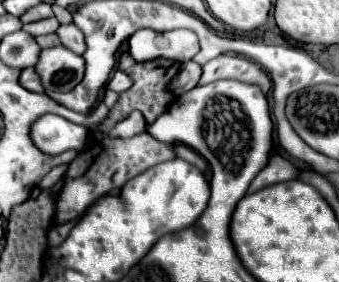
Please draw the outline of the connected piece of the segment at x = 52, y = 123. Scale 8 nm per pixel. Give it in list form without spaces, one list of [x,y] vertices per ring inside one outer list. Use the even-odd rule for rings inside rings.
[[[43,115],[31,127],[33,143],[47,155],[59,155],[67,149],[83,151],[89,131],[59,115]]]

